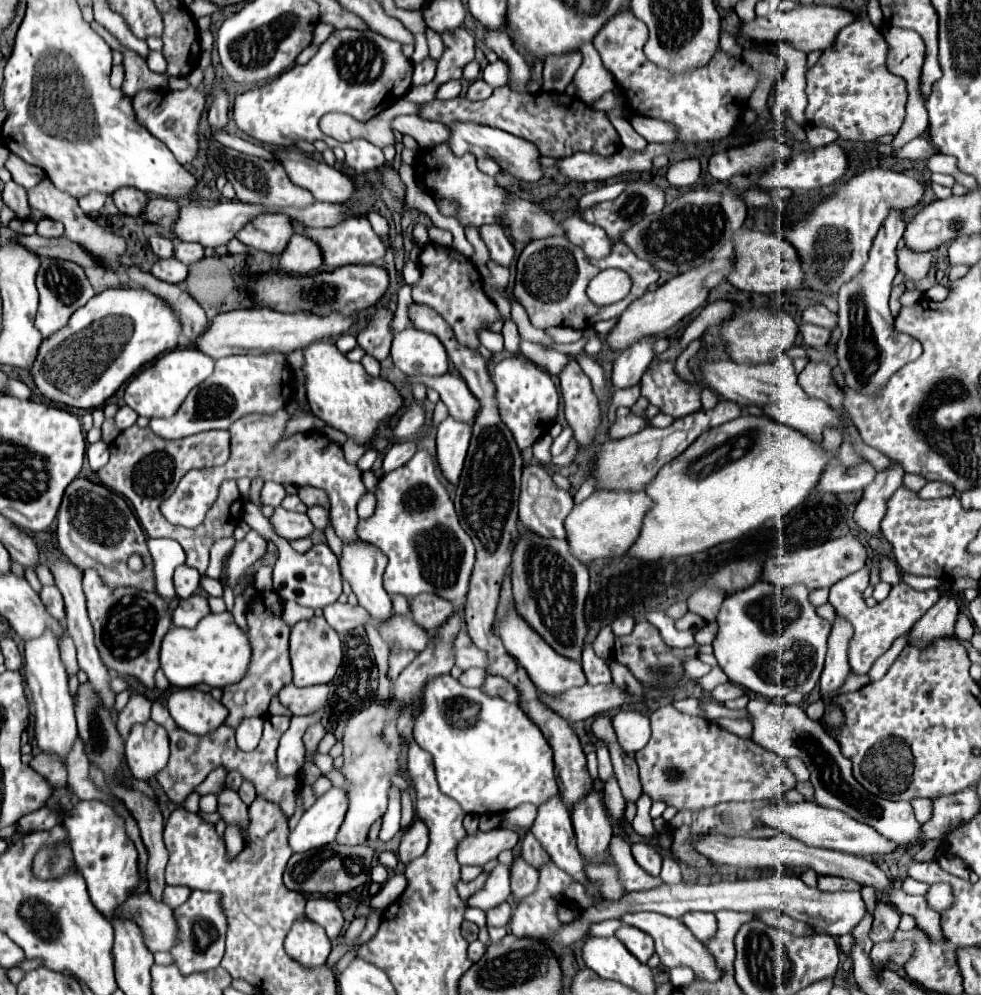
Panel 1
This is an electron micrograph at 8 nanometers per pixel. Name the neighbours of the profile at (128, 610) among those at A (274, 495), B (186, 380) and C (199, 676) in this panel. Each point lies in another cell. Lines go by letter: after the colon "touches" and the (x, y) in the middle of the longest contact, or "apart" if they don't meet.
A: apart
B: apart
C: touches (160, 646)

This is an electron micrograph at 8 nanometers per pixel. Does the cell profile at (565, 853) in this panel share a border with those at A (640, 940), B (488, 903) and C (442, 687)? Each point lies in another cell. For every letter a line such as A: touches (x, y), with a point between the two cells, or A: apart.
A: apart
B: apart
C: touches (548, 799)

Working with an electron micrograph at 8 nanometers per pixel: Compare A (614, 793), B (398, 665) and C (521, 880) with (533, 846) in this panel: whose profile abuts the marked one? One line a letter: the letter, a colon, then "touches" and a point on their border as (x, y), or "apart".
A: apart
B: apart
C: touches (527, 861)

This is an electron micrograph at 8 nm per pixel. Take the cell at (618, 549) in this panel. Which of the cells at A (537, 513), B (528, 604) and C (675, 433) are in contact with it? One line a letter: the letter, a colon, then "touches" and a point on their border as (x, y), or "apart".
A: touches (565, 520)
B: touches (573, 554)
C: touches (620, 489)

